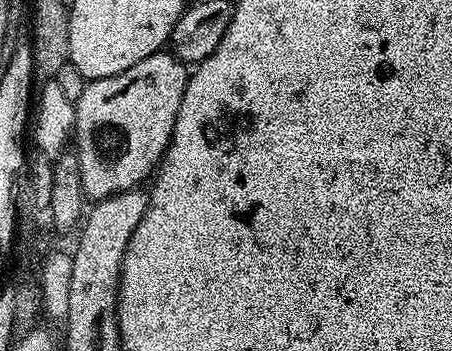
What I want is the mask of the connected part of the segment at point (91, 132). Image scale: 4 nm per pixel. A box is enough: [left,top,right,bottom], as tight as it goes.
[72,50,187,201]

